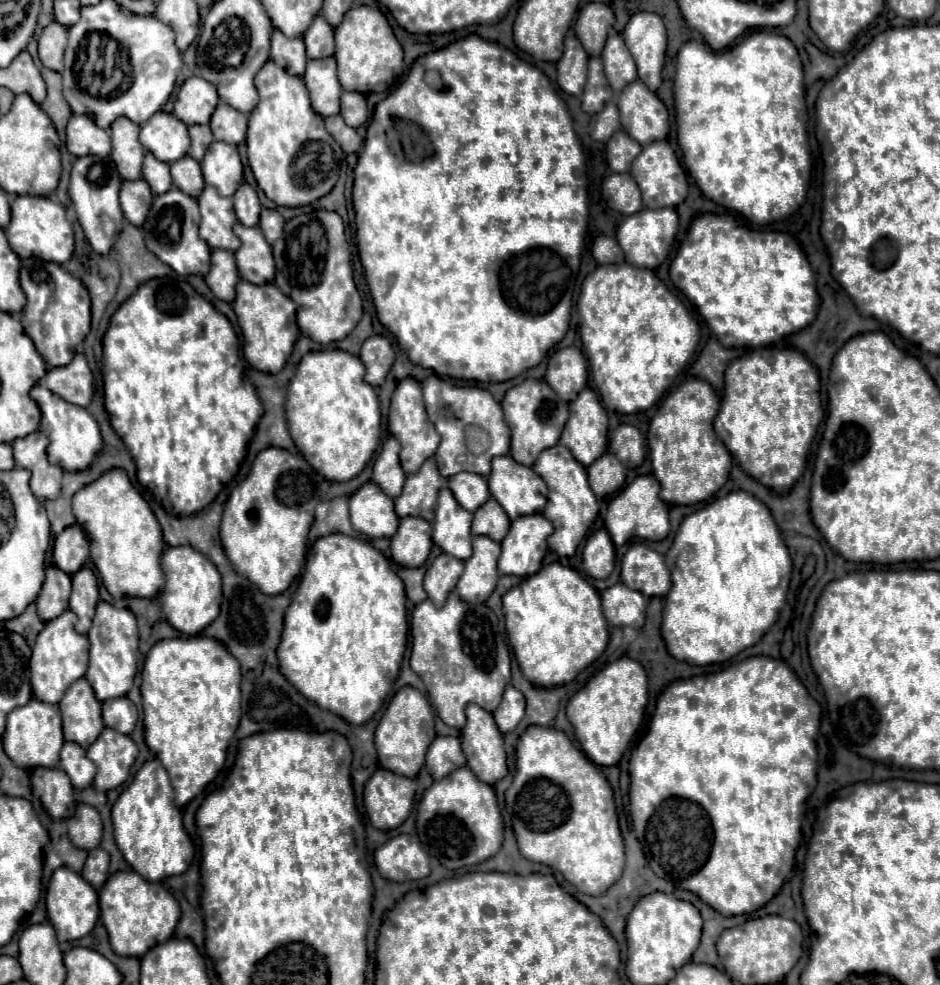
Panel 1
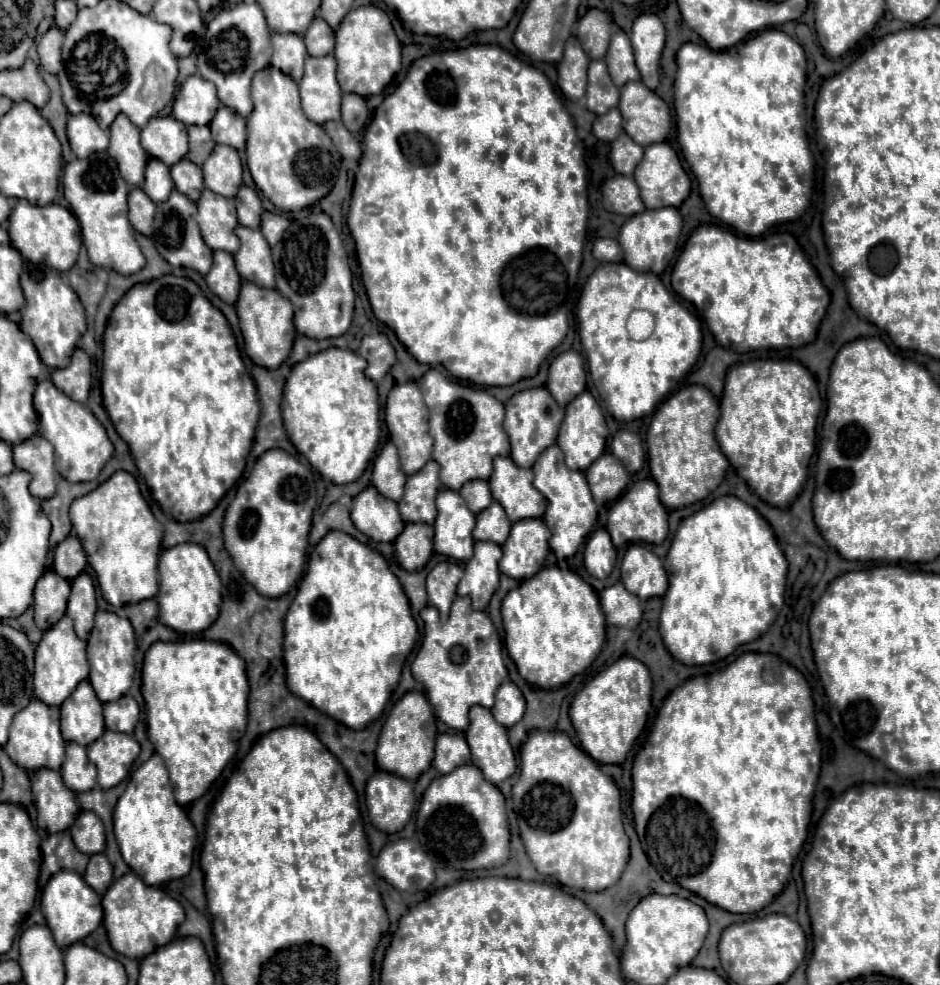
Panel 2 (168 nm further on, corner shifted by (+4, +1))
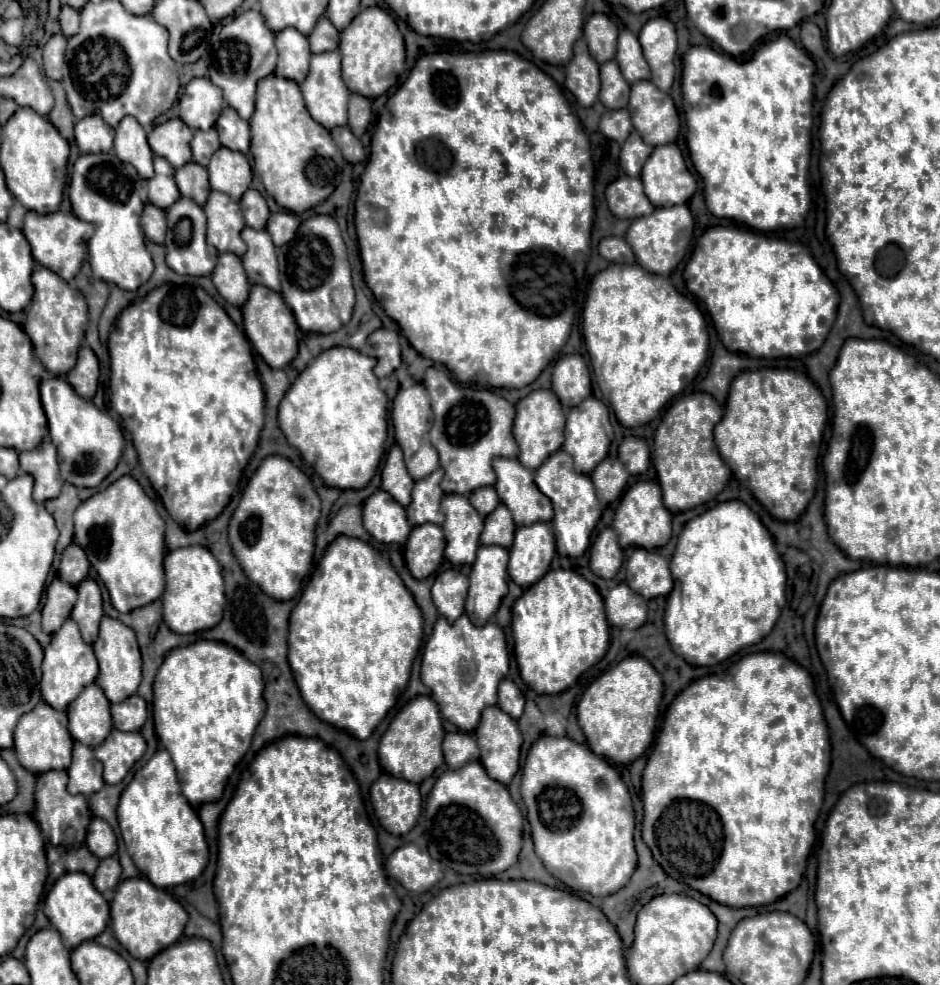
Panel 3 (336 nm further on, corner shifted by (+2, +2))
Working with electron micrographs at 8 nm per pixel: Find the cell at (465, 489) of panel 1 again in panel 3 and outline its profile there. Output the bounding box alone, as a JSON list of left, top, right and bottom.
[467,486,499,516]

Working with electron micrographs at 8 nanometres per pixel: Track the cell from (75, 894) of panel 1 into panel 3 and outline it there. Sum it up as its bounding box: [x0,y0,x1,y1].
[43,872,109,950]

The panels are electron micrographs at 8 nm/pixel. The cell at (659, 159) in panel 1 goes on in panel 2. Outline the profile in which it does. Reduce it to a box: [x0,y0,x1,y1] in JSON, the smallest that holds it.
[635,143,691,209]

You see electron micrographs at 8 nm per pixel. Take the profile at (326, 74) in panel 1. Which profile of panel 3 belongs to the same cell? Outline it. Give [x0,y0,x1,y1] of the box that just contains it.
[301,52,349,130]

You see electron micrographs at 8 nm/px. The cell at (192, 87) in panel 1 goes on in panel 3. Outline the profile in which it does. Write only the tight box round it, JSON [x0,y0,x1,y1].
[179,78,223,130]

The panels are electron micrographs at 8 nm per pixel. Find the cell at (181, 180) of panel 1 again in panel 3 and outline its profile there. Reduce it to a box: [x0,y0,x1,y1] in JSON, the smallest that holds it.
[175,162,211,206]

